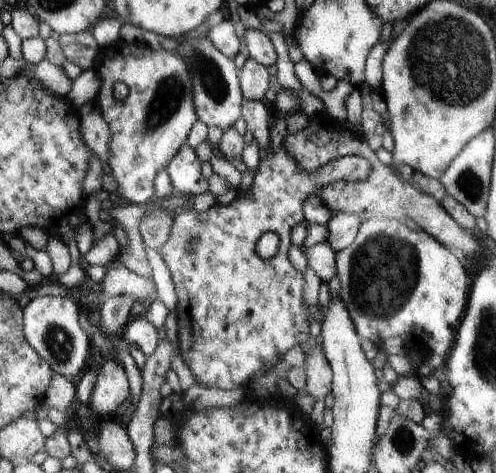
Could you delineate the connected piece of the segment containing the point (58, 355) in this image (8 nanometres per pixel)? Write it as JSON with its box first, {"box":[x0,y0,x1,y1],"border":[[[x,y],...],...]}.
{"box":[23,295,90,381],"border":[[[44,295],[23,308],[23,331],[28,344],[43,358],[54,374],[77,381],[90,364],[90,340],[78,323],[79,307],[71,297]]]}

